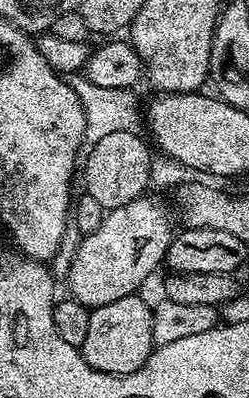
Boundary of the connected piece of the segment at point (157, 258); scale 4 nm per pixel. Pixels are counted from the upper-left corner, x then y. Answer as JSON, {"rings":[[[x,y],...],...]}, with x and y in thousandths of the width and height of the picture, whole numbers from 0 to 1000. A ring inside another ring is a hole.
{"rings":[[[570,492],[426,535],[414,563],[382,583],[321,601],[293,661],[277,668],[273,736],[337,769],[446,764],[446,754],[494,754],[494,744],[554,736],[566,716],[610,693],[663,656],[663,636],[703,585],[679,560],[679,538],[631,497]]]}

